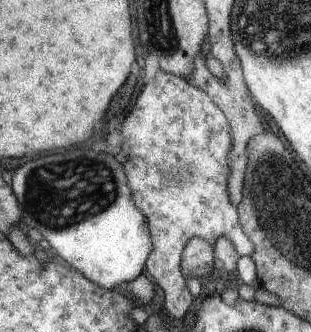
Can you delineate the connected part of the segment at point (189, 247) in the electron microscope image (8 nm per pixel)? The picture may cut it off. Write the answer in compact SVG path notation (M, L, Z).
M201 238L189 240L180 256L180 272L184 280L195 279L201 283L213 268L217 268L215 259L215 250L209 242Z

